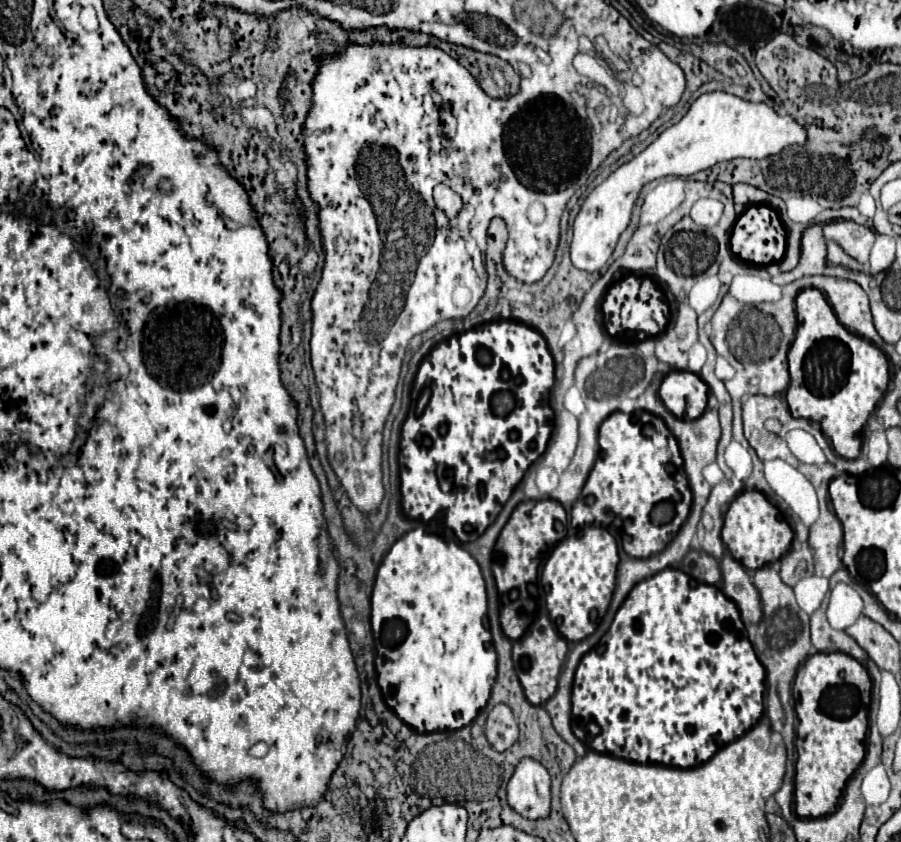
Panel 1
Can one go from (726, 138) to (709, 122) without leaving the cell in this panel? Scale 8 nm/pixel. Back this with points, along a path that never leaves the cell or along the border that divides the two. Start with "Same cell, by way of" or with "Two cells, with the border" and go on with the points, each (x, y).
Same cell, by way of (719, 129)

